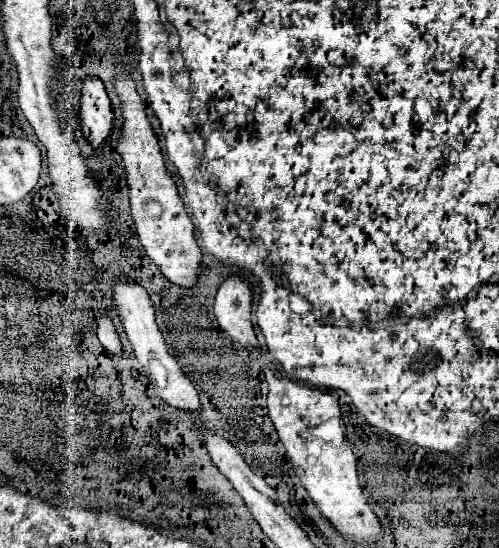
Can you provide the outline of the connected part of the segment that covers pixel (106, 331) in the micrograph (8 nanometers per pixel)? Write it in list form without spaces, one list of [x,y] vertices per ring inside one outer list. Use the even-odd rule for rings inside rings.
[[[102,318],[100,324],[98,324],[98,340],[104,348],[108,348],[110,354],[122,354],[122,346],[120,346],[120,338],[116,334],[116,328],[112,326],[110,318]]]

